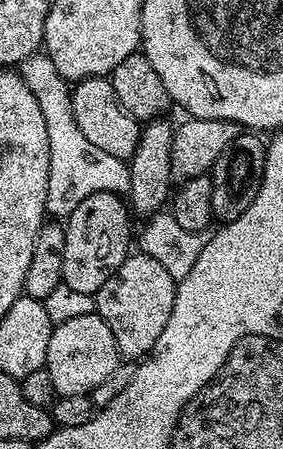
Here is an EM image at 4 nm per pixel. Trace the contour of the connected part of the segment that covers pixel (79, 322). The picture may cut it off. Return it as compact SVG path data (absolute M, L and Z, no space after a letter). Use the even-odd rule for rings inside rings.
M100 315L73 317L73 321L56 323L51 328L49 353L45 370L53 377L53 389L56 396L90 395L113 369L117 369L121 356L117 341L113 341L113 332Z

